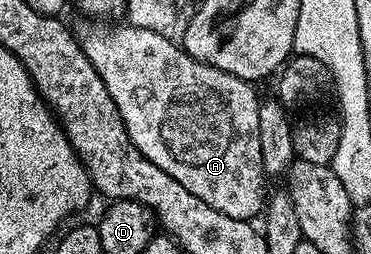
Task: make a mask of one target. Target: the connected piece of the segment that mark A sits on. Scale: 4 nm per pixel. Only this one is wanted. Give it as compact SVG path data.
M87 21L77 31L79 47L89 57L118 112L132 141L139 141L139 131L161 131L173 147L163 147L169 151L167 172L189 193L205 201L207 205L234 220L250 222L262 214L267 203L265 181L267 181L264 161L261 156L260 137L260 96L248 80L235 74L225 73L208 63L197 61L183 50L174 38L167 38L150 29L128 25L111 27L107 21Z

